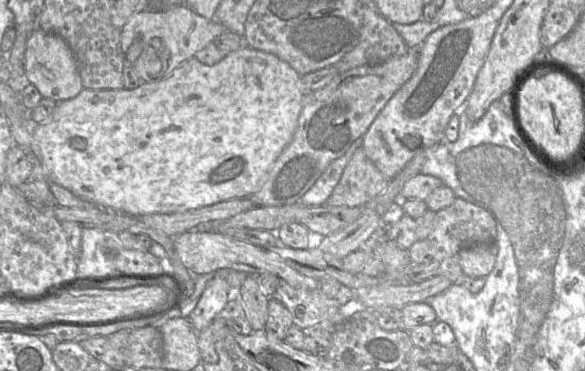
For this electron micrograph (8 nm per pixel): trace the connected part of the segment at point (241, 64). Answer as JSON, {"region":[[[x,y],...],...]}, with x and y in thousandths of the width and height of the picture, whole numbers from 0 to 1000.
{"region":[[[415,119],[407,135],[385,148],[378,164],[366,175],[347,173],[328,154],[309,170],[284,208],[263,221],[244,221],[227,243],[142,237],[130,261],[97,275],[85,318],[75,332],[55,334],[55,350],[72,415],[72,439],[85,485],[121,520],[173,558],[191,561],[200,571],[212,571],[227,582],[296,574],[335,563],[397,534],[426,531],[439,518],[455,488],[465,442],[501,372],[513,305],[521,280],[523,248],[515,218],[515,202],[496,173],[480,162],[470,146]]]}

